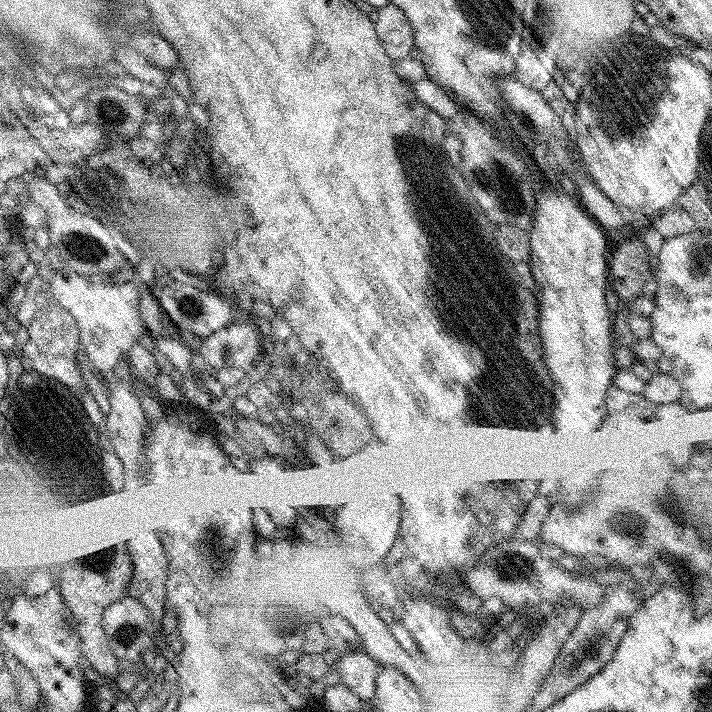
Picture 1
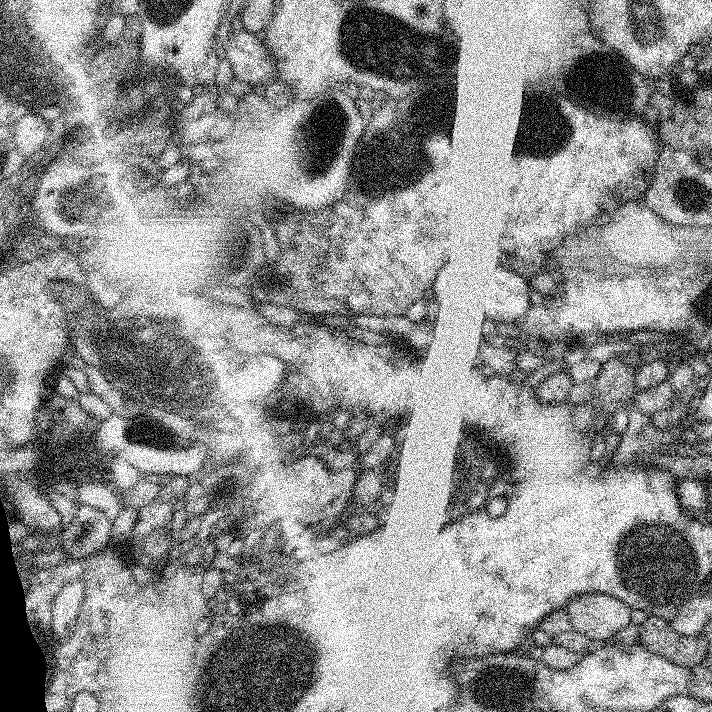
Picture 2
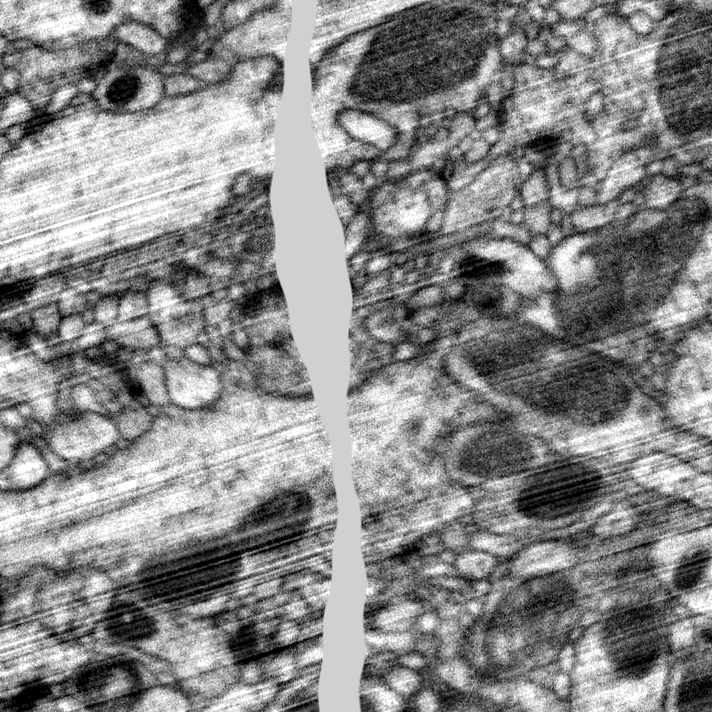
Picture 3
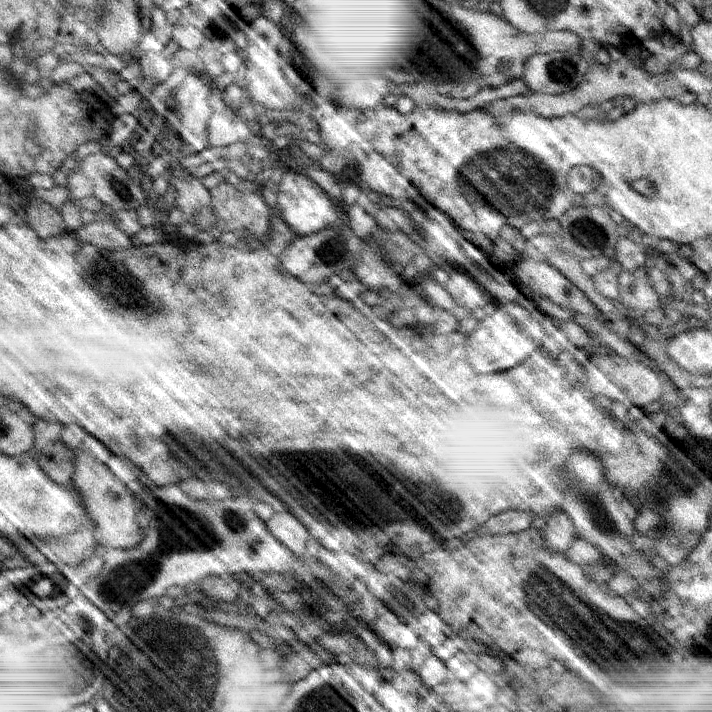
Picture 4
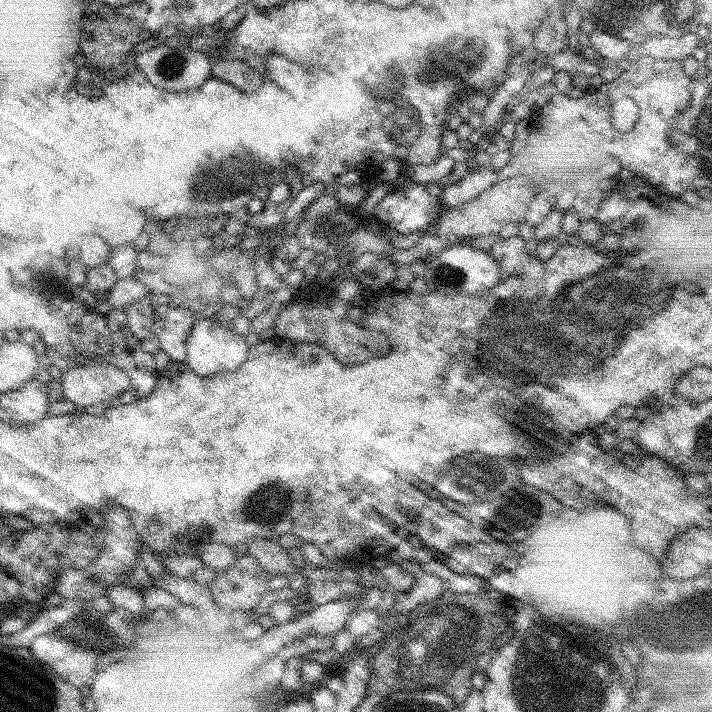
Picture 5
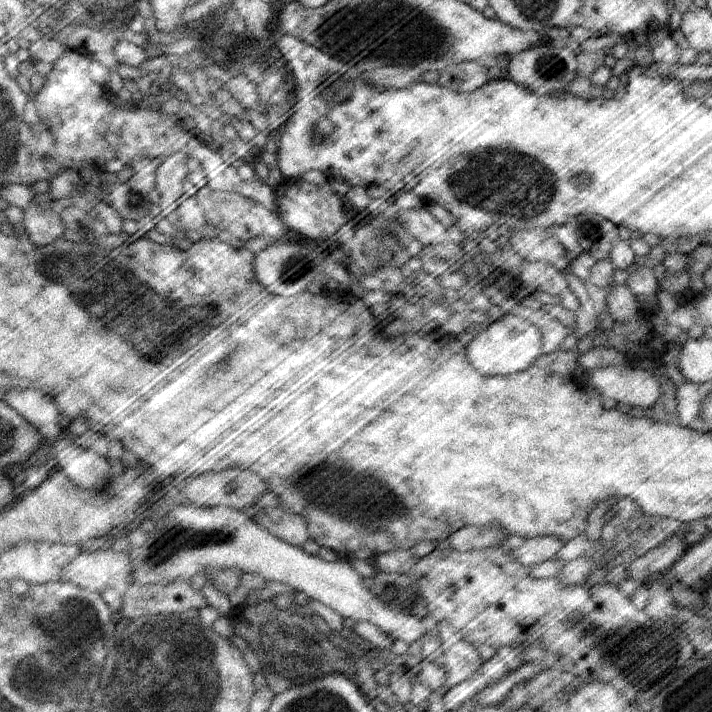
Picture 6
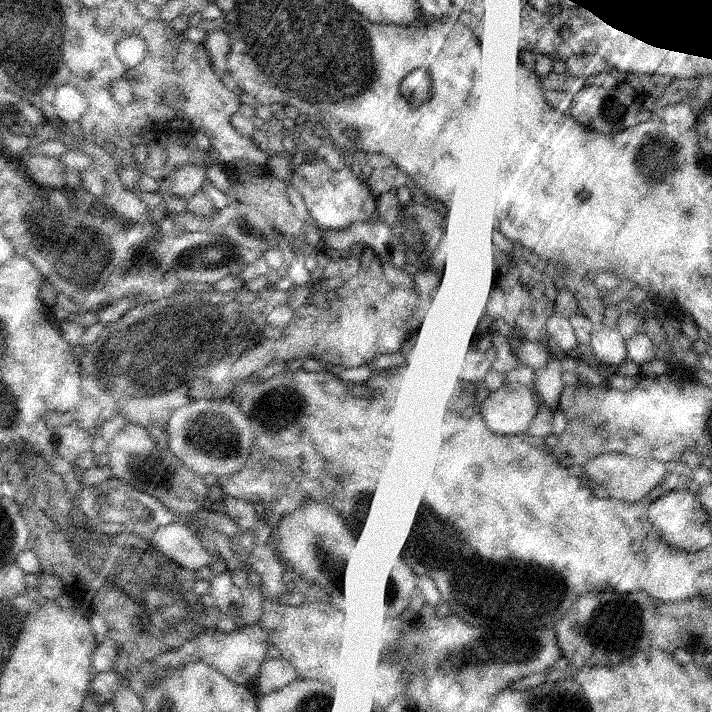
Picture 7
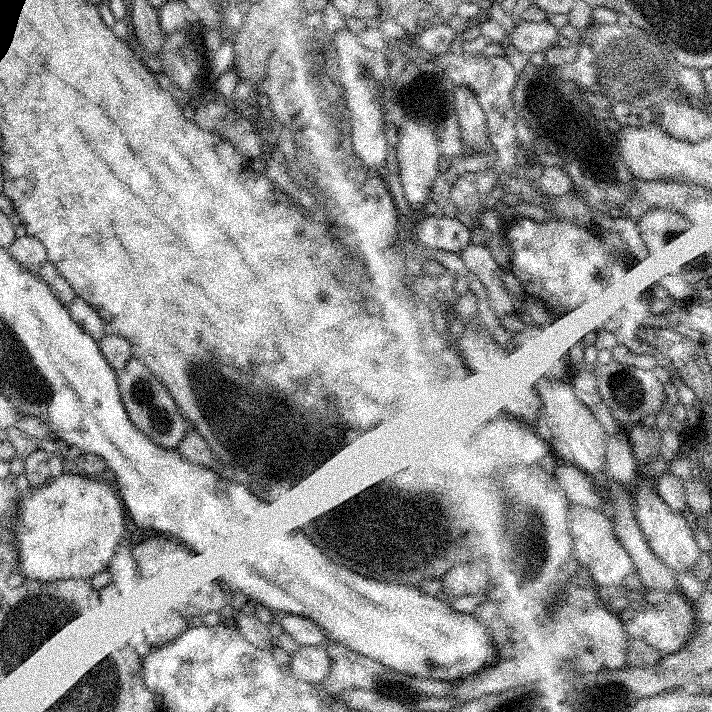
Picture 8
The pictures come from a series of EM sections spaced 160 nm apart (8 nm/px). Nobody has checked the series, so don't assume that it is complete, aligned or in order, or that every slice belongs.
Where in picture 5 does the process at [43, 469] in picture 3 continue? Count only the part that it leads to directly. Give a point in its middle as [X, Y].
[24, 406]

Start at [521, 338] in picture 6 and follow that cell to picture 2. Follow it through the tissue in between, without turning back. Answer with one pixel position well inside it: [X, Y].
[504, 296]

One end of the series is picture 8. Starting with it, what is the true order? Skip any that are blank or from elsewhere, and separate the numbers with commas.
8, 1, 4, 6, 5, 3, 7, 2

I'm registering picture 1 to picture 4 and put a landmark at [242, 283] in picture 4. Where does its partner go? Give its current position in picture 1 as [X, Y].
[260, 235]

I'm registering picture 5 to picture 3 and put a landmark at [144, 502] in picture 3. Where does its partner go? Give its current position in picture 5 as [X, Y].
[142, 462]

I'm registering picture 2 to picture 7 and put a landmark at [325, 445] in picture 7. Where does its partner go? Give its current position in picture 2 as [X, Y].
[331, 248]

